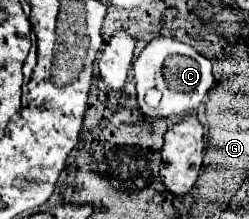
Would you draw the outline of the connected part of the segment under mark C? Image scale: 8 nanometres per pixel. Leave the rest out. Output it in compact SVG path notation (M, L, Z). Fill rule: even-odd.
M168 37L152 39L144 47L144 51L136 57L132 69L134 69L138 105L142 113L148 117L188 115L200 107L202 99L214 85L212 63L190 45Z

